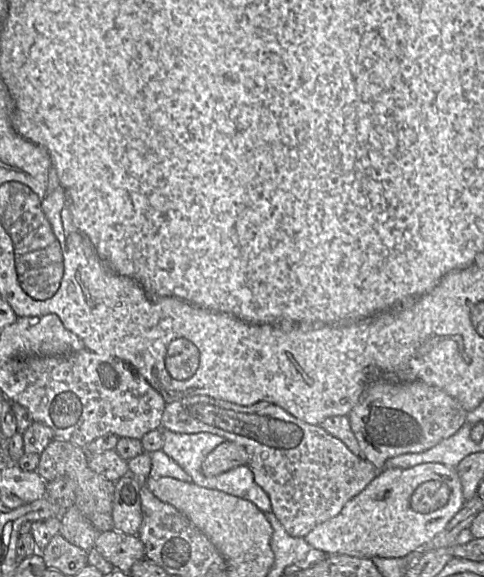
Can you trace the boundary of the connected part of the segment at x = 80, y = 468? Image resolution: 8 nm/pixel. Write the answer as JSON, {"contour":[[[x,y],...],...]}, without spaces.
{"contour":[[[53,439],[39,457],[36,472],[45,482],[59,477],[69,477],[74,481],[74,506],[88,519],[98,533],[113,529],[112,506],[114,482],[92,471],[88,466],[88,454],[84,448],[70,442]]]}

